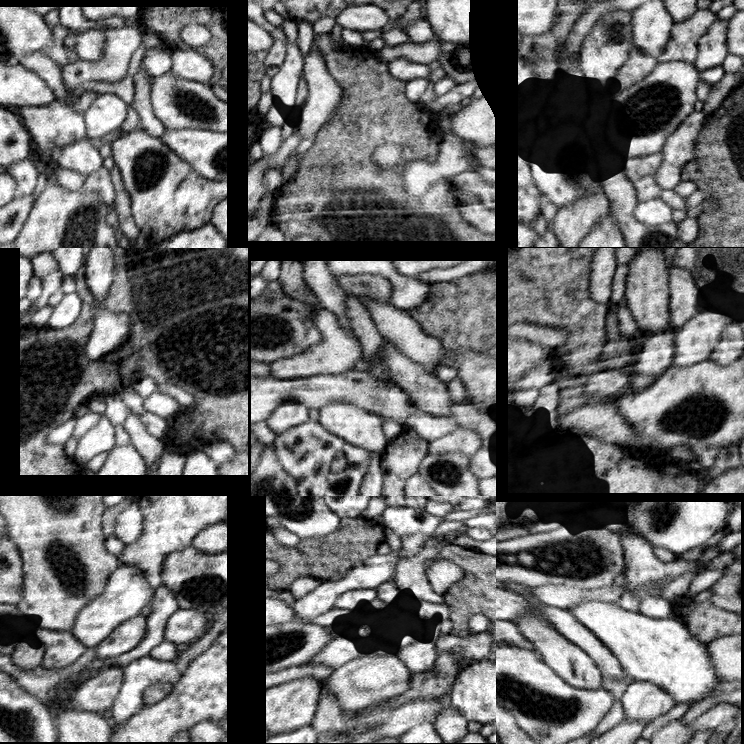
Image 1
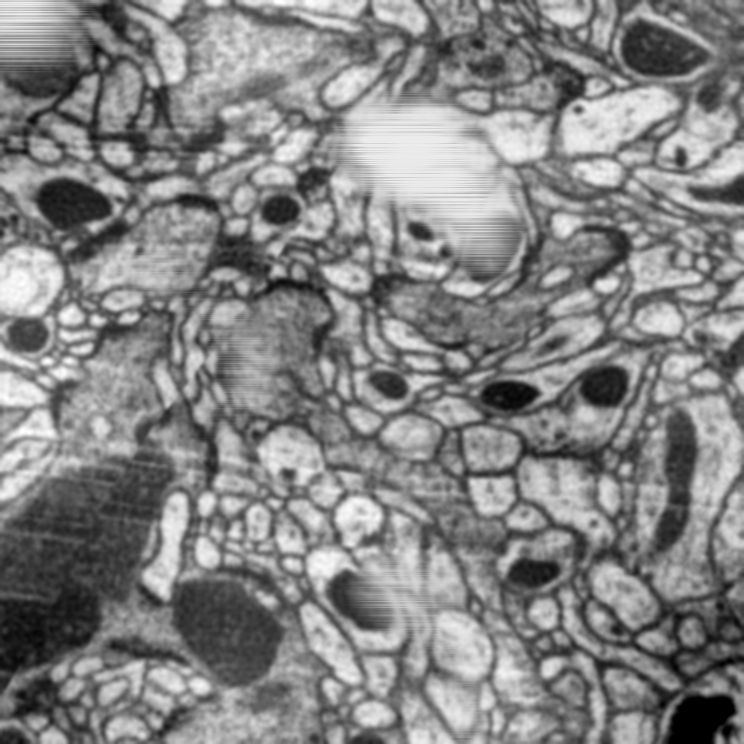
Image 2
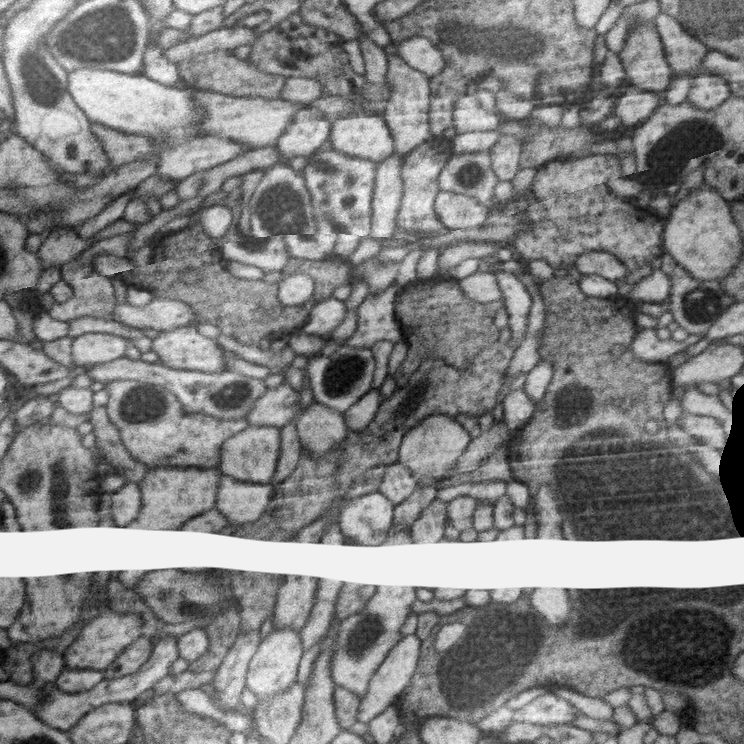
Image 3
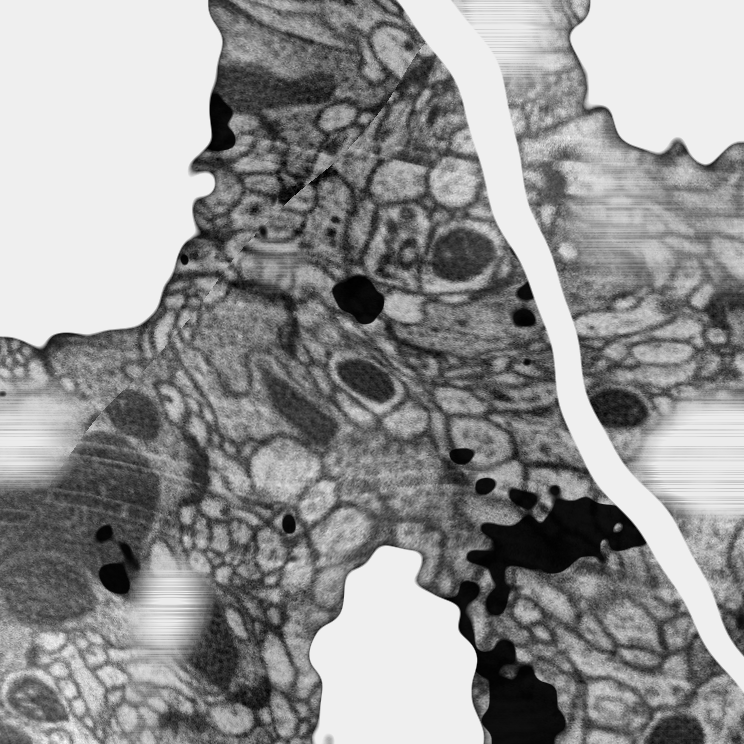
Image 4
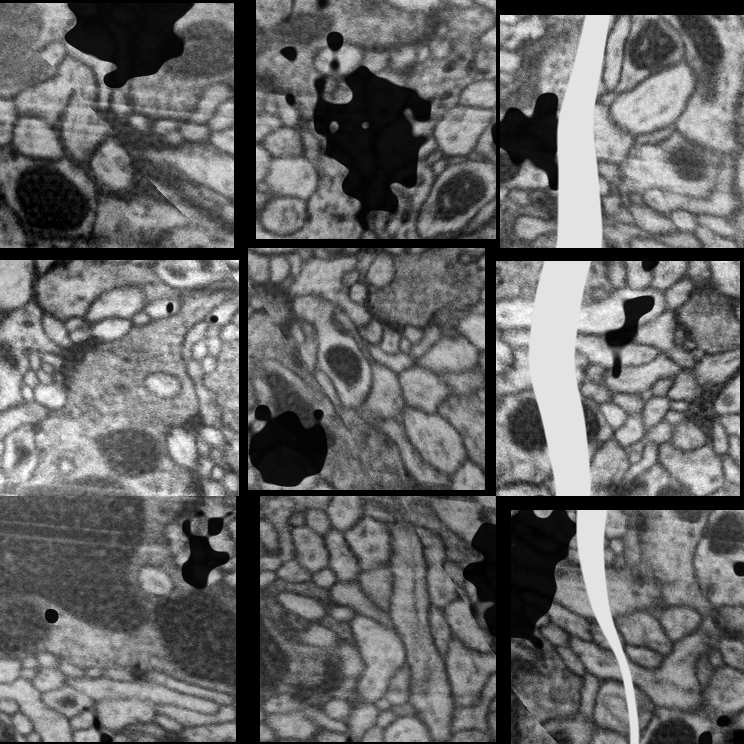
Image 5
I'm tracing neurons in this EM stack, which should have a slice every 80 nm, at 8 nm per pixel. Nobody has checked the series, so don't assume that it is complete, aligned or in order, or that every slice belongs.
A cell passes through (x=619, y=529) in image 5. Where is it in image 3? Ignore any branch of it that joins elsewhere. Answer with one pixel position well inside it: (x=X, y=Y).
(x=125, y=503)

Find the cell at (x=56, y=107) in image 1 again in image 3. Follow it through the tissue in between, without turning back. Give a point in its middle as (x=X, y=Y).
(x=29, y=365)

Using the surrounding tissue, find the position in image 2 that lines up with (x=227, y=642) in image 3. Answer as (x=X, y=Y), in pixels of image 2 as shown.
(x=510, y=609)

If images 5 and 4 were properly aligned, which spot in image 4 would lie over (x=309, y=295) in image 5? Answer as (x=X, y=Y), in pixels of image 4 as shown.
(x=309, y=305)

